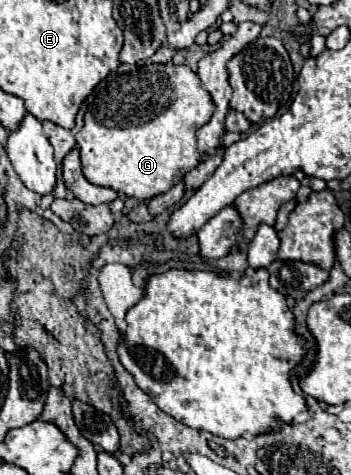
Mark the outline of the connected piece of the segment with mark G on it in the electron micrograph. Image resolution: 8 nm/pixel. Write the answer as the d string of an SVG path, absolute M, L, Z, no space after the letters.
M141 65L129 73L103 81L93 89L93 95L87 97L85 123L75 135L85 179L89 183L111 187L127 197L137 197L143 201L169 191L183 179L187 171L191 171L191 167L195 167L195 163L199 163L201 155L197 151L195 133L207 123L207 119L211 119L211 111L211 95L203 91L199 77L187 65Z

